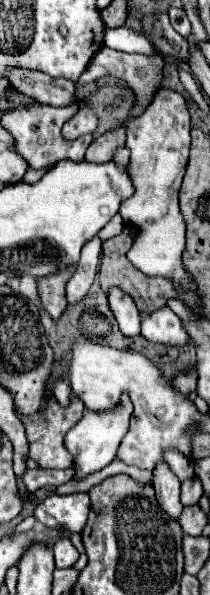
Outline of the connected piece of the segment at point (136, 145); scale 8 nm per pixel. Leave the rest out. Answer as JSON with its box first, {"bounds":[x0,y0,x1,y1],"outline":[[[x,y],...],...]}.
{"bounds":[119,88,191,286],"outline":[[[169,88],[157,90],[151,104],[141,116],[133,116],[125,124],[127,148],[131,150],[129,174],[133,174],[135,194],[121,202],[119,214],[125,222],[137,224],[139,234],[127,258],[147,276],[173,276],[177,286],[185,286],[181,272],[181,254],[185,248],[185,222],[179,214],[179,186],[189,158],[191,116],[187,100]]]}

